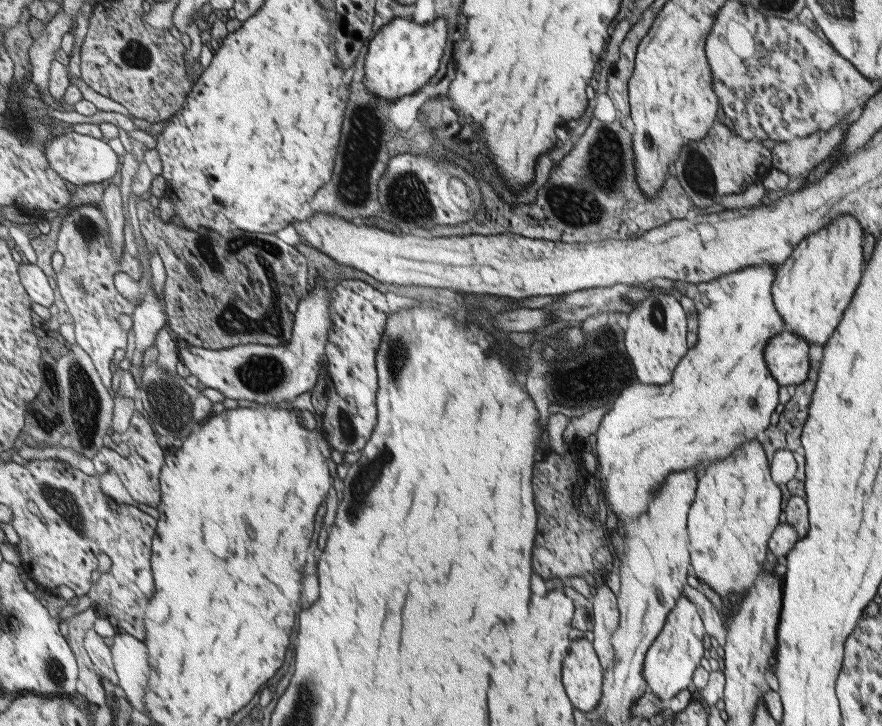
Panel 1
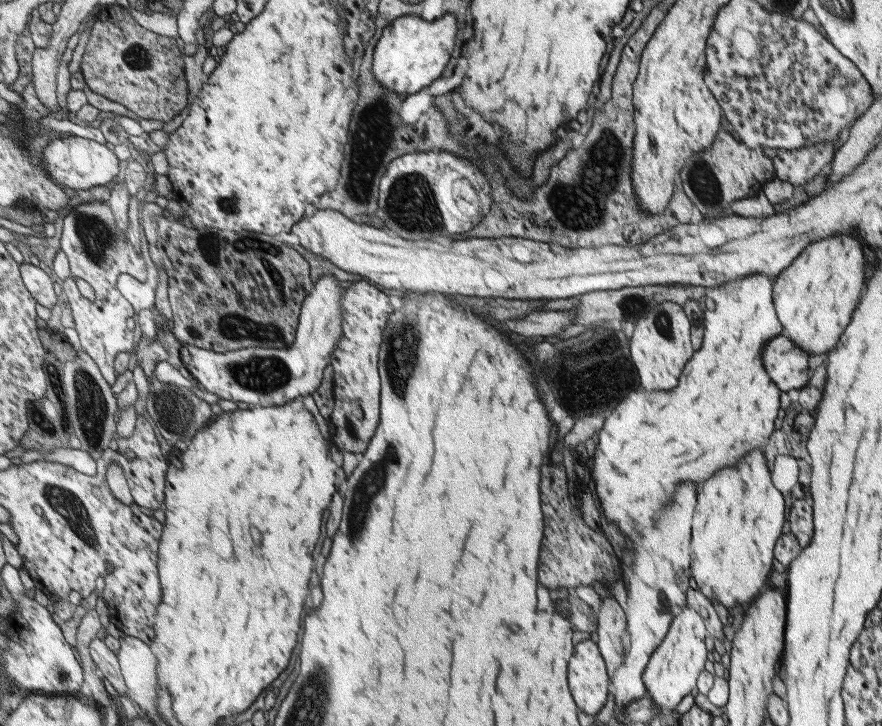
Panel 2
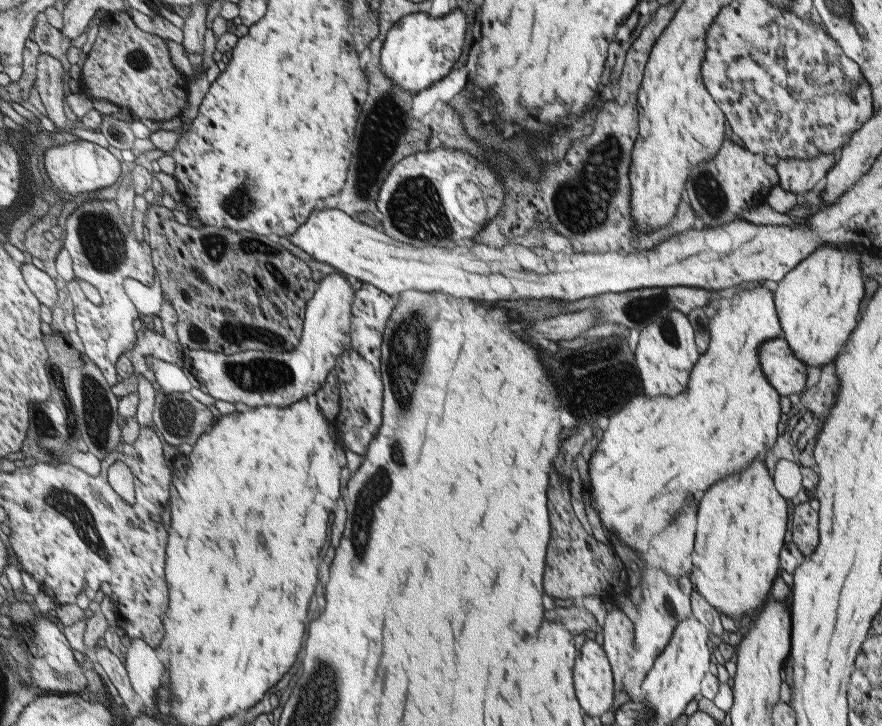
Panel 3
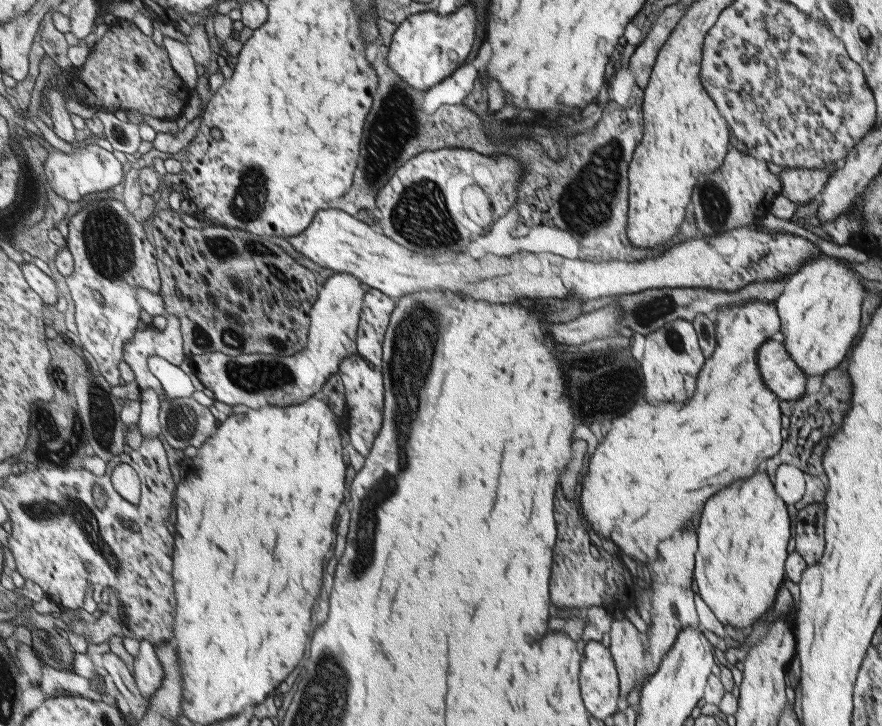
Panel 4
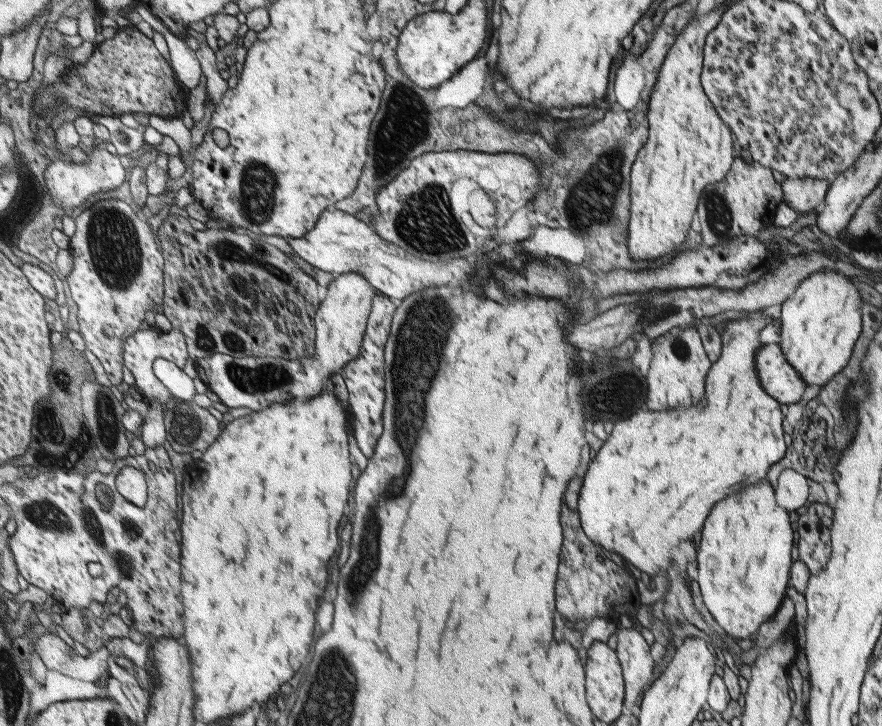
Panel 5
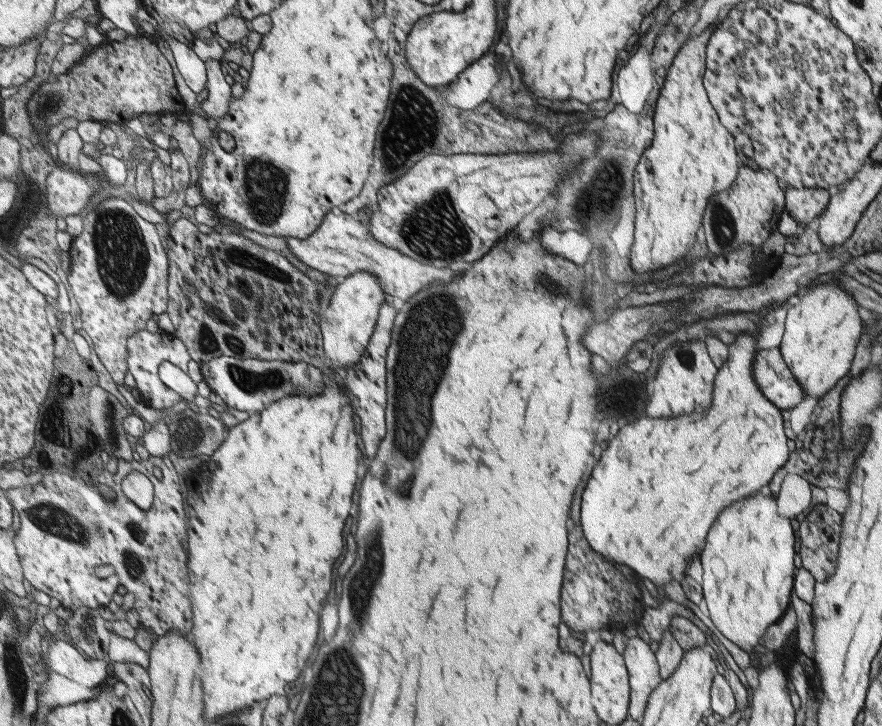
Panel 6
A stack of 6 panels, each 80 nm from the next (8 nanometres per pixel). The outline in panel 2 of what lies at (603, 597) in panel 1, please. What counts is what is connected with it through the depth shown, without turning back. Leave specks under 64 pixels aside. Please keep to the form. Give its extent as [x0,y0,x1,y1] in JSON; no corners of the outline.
[596,597,627,676]

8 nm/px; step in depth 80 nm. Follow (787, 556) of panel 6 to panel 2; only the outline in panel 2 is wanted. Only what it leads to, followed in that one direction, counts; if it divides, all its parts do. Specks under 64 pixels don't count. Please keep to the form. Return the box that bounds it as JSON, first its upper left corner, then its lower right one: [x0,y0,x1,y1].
[691,448,785,608]

